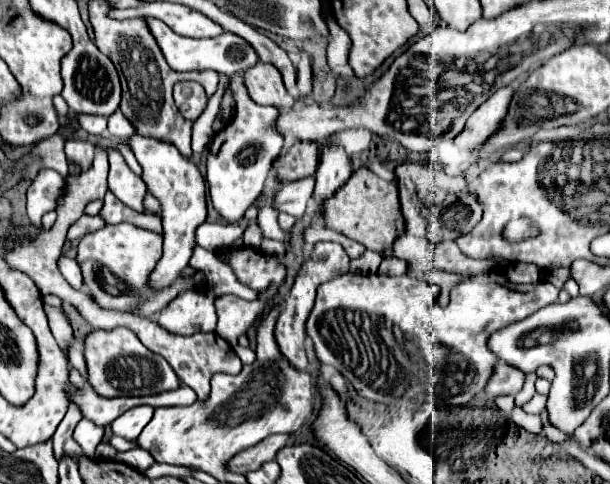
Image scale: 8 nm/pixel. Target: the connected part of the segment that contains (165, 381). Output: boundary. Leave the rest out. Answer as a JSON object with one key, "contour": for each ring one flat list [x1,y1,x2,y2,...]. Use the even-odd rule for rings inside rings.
{"contour":[[116,327,110,331,98,329,86,335,84,359,88,367,86,381,92,385,92,389,98,395,104,395,108,399,154,395,154,393,176,389,180,385,172,367,160,355,154,355,150,349,146,349,140,343,140,339,126,327]]}

